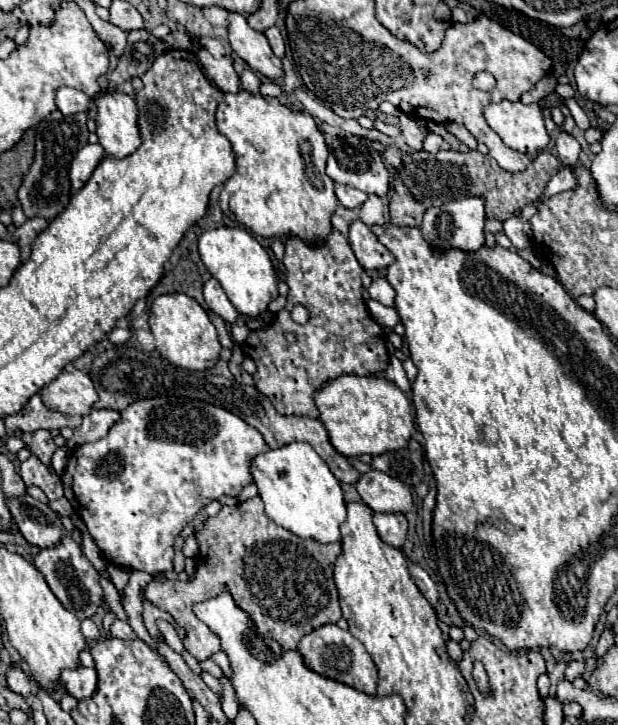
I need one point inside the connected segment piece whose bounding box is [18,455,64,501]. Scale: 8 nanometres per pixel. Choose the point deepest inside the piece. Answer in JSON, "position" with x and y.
{"position":[33,472]}

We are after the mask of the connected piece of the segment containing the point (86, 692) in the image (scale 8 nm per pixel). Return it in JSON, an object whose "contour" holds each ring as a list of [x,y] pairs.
{"contour":[[[88,667],[64,671],[62,681],[64,685],[68,685],[68,693],[74,695],[76,699],[88,699],[90,695],[94,695],[98,687],[96,669],[88,669]]]}

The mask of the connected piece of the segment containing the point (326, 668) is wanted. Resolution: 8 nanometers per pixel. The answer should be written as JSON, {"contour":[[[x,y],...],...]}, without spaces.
{"contour":[[[324,625],[304,635],[302,643],[298,643],[298,653],[302,655],[306,667],[310,667],[314,673],[326,675],[328,679],[334,679],[338,683],[346,683],[348,687],[354,687],[356,691],[362,691],[366,695],[376,695],[378,671],[374,661],[370,659],[362,643],[338,625]]]}

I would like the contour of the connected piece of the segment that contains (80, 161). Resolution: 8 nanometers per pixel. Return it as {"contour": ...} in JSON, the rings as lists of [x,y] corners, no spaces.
{"contour":[[[88,143],[86,147],[82,147],[78,151],[78,155],[74,157],[72,165],[70,165],[70,181],[72,181],[72,187],[78,191],[84,187],[84,183],[90,179],[92,171],[96,169],[96,165],[104,159],[104,149],[102,145],[92,145]]]}

